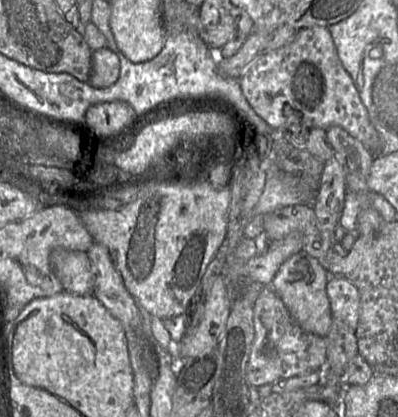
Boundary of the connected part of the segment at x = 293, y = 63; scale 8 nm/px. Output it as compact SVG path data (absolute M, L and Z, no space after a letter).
M316 25L300 29L291 43L257 55L243 68L239 82L250 106L272 130L287 131L290 124L326 130L331 126L340 126L360 140L373 155L379 155L381 139L369 118L352 77L339 58L328 26Z

